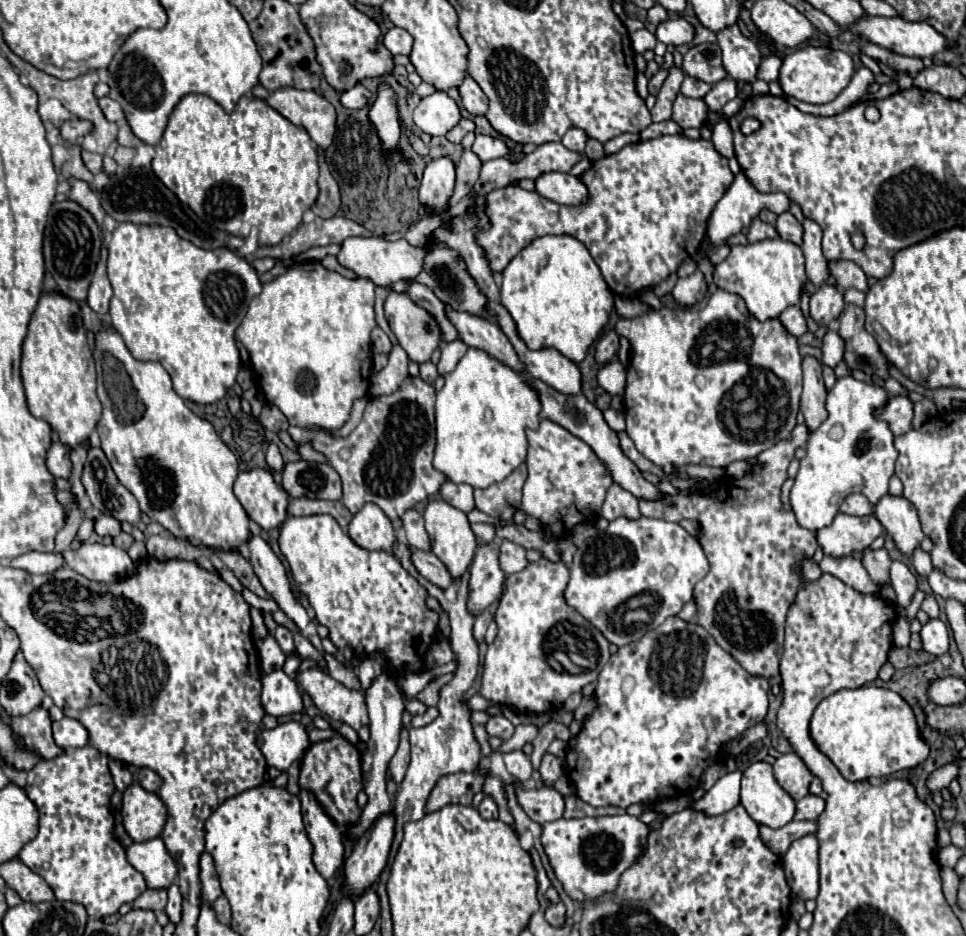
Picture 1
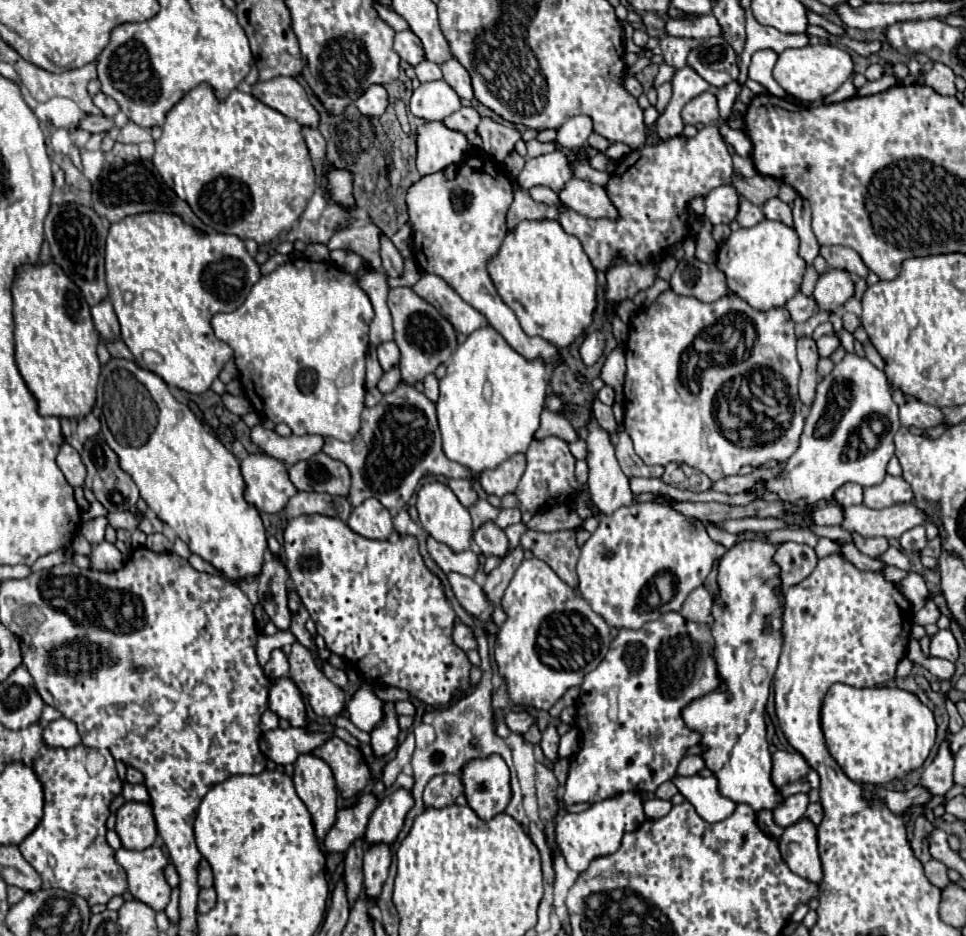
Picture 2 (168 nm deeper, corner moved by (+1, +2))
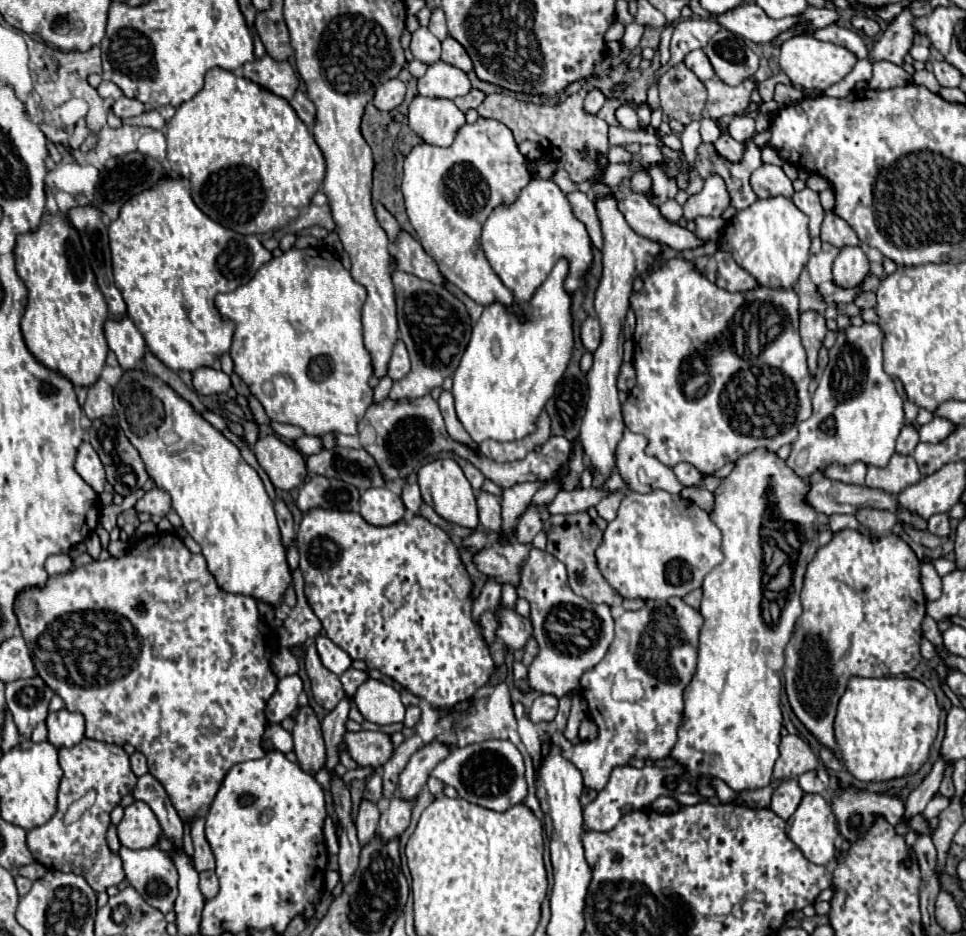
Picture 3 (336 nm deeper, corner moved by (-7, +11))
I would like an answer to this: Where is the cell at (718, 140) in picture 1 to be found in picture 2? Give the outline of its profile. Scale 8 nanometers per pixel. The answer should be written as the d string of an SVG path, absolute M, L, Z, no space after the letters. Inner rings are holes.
M719 122L717 128L721 130L725 142L731 144L731 146L735 148L735 152L737 152L741 158L751 158L753 144L751 144L751 140L749 140L749 136L747 136L745 132L741 132L741 130L733 130L733 128L729 128L729 126L723 124L723 122Z

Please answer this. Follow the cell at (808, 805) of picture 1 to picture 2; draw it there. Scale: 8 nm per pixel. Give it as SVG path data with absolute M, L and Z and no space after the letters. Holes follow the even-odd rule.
M793 794L789 798L783 798L783 802L773 808L773 820L777 826L787 828L803 818L807 806L809 806L807 794Z

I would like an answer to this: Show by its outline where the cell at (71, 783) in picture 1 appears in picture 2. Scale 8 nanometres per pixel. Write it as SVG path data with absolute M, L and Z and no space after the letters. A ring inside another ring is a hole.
M83 744L69 750L49 748L49 752L35 762L39 780L45 786L45 816L39 826L19 844L19 850L41 876L43 888L61 888L83 896L89 906L93 906L107 904L113 896L127 892L127 878L125 870L115 862L113 848L105 840L109 804L121 794L123 782L115 770L115 760L109 750L99 750L105 756L105 768L93 778L87 776L87 752L89 748ZM51 858L55 860L53 866Z

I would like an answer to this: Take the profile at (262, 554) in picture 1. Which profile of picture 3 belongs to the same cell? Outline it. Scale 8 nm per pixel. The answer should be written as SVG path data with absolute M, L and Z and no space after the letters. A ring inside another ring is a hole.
M321 633L315 635L315 645L319 651L321 663L335 675L341 675L345 669L351 667L351 657L343 649L339 649L333 641L329 641L329 637L325 637Z

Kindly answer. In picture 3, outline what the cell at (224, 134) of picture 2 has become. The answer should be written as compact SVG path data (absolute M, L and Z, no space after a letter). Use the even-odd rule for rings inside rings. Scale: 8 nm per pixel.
M211 69L205 75L203 89L191 101L177 107L175 117L165 125L163 133L167 137L169 168L179 170L180 176L191 181L195 205L213 221L241 235L275 231L299 217L321 189L325 177L323 155L295 109L283 97L225 69Z

